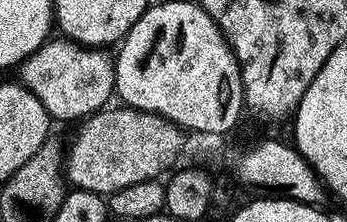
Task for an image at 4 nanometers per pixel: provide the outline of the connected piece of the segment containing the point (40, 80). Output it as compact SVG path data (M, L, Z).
M55 36L21 63L17 78L41 102L52 119L74 123L104 109L110 103L107 101L113 98L113 62L103 54L106 53L102 49L80 46L78 42Z

